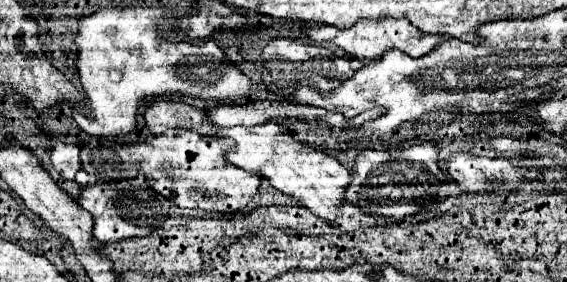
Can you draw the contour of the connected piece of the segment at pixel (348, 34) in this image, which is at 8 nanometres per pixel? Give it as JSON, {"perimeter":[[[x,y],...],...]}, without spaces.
{"perimeter":[[[379,18],[379,20],[359,20],[355,26],[351,28],[343,28],[339,30],[337,26],[311,26],[307,30],[307,36],[315,42],[323,42],[329,40],[333,44],[337,44],[339,48],[343,48],[345,52],[349,52],[355,58],[381,58],[381,54],[389,48],[399,48],[405,54],[409,54],[411,58],[421,58],[425,54],[429,54],[437,44],[443,42],[443,38],[431,36],[431,34],[421,34],[421,30],[417,30],[407,18]]]}

